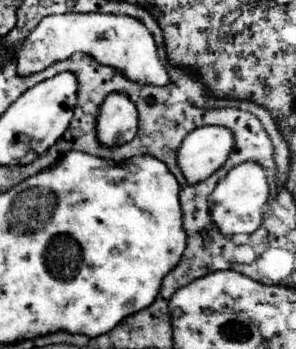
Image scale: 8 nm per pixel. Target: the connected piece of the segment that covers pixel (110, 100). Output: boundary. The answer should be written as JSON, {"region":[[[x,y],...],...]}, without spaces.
{"region":[[[111,92],[99,108],[97,138],[105,146],[121,146],[135,138],[139,118],[137,106],[125,92]]]}

